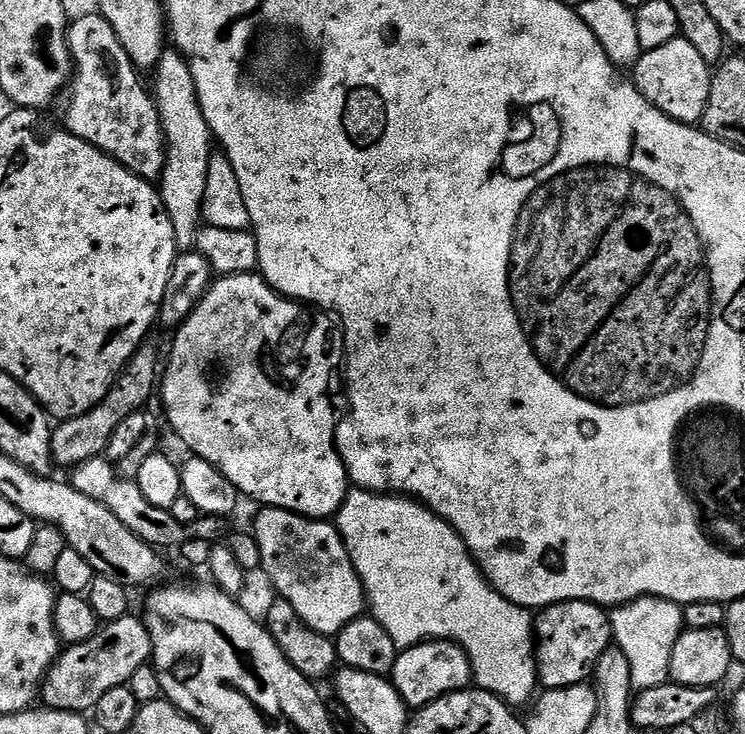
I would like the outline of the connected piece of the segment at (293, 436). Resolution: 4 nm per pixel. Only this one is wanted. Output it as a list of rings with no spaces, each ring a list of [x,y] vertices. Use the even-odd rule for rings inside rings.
[[[251,272],[238,273],[236,275],[221,275],[209,287],[208,292],[200,299],[200,304],[194,311],[184,319],[183,324],[175,329],[176,341],[172,344],[172,353],[168,356],[168,369],[162,372],[162,392],[164,388],[164,408],[168,411],[168,420],[172,423],[172,432],[180,436],[185,449],[190,450],[199,459],[210,462],[215,468],[219,468],[222,475],[235,486],[237,493],[241,497],[249,496],[252,500],[257,500],[257,505],[269,508],[281,508],[287,512],[297,512],[300,516],[309,516],[311,520],[322,520],[335,517],[344,504],[344,499],[350,491],[350,481],[348,471],[342,462],[340,452],[336,448],[336,425],[338,415],[332,410],[332,400],[328,397],[328,387],[332,384],[332,375],[336,372],[336,367],[341,367],[345,359],[344,333],[338,327],[337,321],[333,319],[327,311],[313,310],[303,303],[289,300],[287,296],[275,292],[264,277]],[[214,354],[228,354],[232,358],[232,376],[228,384],[222,388],[222,392],[212,392],[208,384],[202,380],[202,360],[204,356],[214,356]]]

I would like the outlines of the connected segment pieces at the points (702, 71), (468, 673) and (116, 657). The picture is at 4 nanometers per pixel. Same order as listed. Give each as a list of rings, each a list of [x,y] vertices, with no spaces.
[[[677,38],[666,42],[666,46],[658,46],[658,50],[644,52],[636,64],[634,75],[636,89],[671,120],[693,126],[703,121],[713,73],[710,66],[702,62],[702,54],[698,54],[698,50],[690,46],[690,42]]]
[[[425,640],[397,655],[390,679],[409,709],[419,710],[446,694],[469,687],[473,683],[472,663],[459,644],[450,640]]]
[[[135,614],[123,616],[121,620],[105,623],[86,642],[65,647],[56,657],[42,685],[42,700],[47,707],[63,712],[81,714],[95,709],[98,698],[114,686],[128,684],[134,670],[138,670],[152,659],[152,639],[147,623]]]

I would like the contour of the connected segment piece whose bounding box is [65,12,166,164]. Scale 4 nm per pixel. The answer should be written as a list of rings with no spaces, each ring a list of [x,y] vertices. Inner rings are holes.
[[[92,12],[69,25],[68,48],[72,52],[74,75],[70,85],[70,98],[66,108],[67,131],[73,136],[102,149],[108,156],[124,164],[120,148],[166,148],[160,113],[155,101],[140,84],[141,75],[128,54],[124,55],[124,72],[112,60],[112,48],[124,51],[114,28],[99,12]],[[112,36],[112,44],[108,44]]]

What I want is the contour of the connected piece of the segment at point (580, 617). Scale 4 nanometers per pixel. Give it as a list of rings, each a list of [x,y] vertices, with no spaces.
[[[565,600],[543,609],[536,618],[537,681],[546,690],[585,683],[597,661],[613,643],[609,613],[588,600]]]

